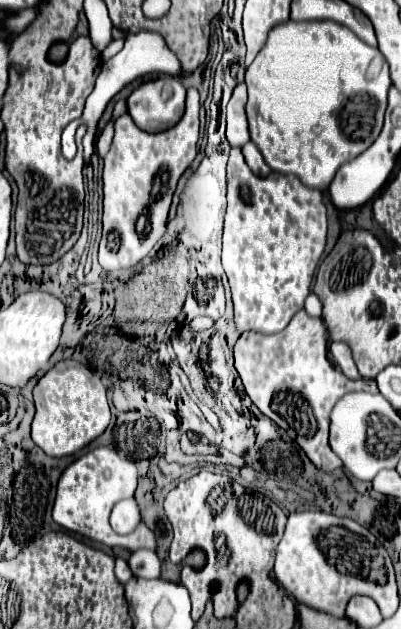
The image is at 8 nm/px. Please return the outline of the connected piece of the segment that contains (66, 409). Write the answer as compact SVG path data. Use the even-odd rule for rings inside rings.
M59 361L49 369L33 389L35 397L35 419L31 427L33 441L51 457L67 457L91 441L95 441L109 425L111 411L107 403L107 389L91 369L79 361Z

